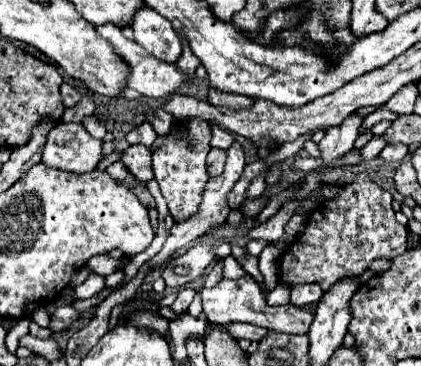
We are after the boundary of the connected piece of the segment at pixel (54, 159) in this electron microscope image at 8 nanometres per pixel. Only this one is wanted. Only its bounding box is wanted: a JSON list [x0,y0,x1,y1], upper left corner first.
[43,123,103,171]

